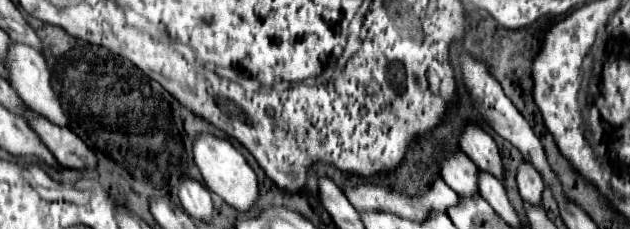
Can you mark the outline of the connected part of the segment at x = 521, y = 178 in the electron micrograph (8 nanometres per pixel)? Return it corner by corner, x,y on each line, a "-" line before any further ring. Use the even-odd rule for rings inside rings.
521,161
519,169
517,169
517,185
519,185
519,193
525,201
533,201
537,205
541,205
541,193
543,193
543,177
541,173
529,163
529,161

